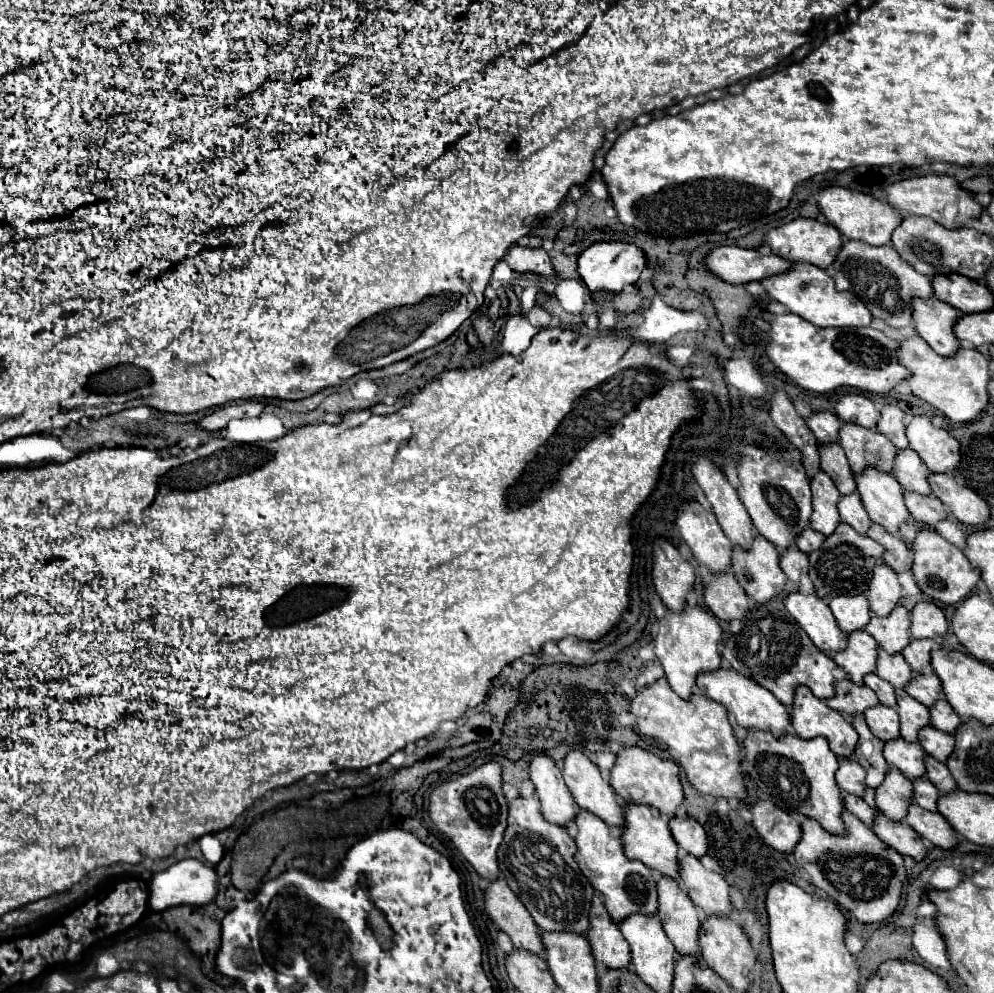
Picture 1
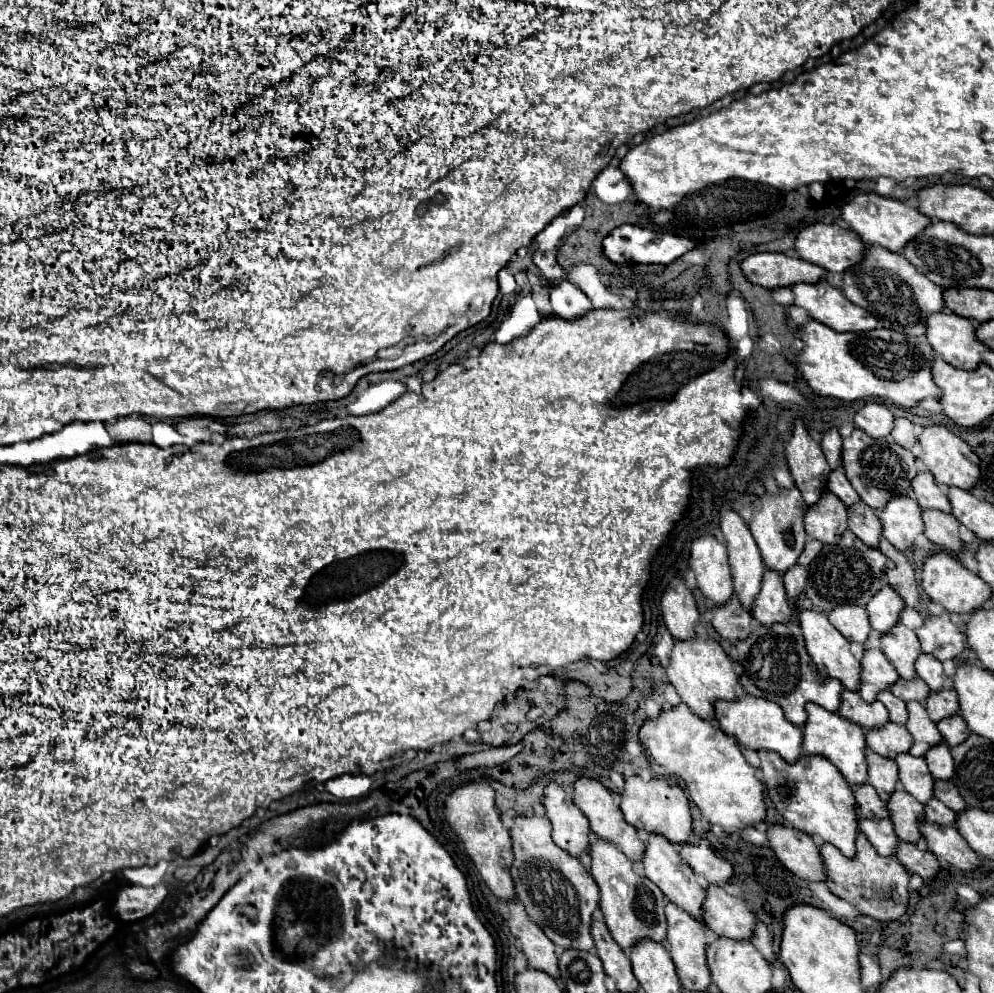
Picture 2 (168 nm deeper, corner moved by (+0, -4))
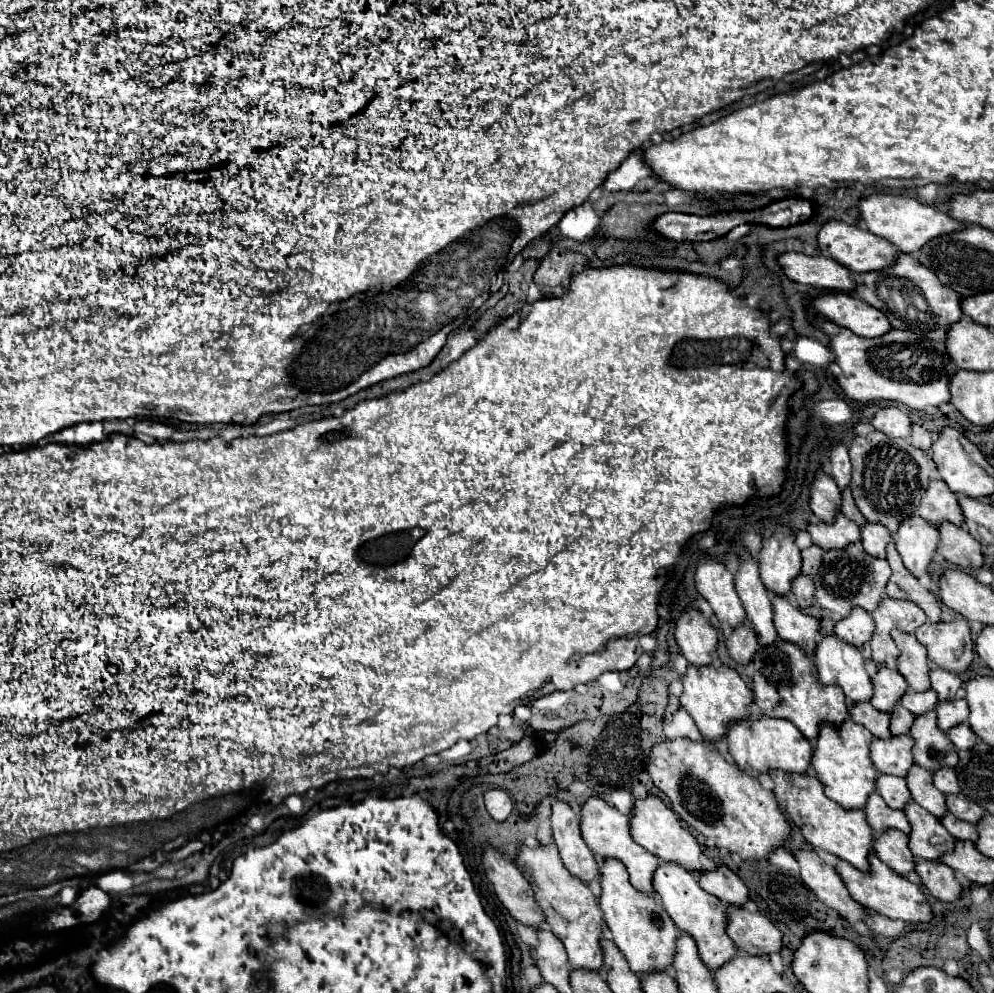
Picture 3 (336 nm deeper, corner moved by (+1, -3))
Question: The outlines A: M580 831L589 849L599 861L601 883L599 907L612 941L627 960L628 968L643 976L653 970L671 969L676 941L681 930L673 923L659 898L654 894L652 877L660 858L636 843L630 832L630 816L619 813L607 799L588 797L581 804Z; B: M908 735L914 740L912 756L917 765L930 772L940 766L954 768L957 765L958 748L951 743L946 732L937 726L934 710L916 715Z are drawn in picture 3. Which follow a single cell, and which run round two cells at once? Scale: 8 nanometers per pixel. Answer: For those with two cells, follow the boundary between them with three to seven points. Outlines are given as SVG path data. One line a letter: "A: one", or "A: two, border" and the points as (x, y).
A: two, border (601, 860), (607, 856), (617, 858), (626, 869), (630, 882), (639, 890), (654, 895)
B: one

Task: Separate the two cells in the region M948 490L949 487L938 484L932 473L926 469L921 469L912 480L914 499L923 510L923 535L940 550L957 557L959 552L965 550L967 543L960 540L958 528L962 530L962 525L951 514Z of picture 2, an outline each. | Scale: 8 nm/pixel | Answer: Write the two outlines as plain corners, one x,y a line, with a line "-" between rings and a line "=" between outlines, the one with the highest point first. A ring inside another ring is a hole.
921,469
912,480
914,499
922,510
940,510
951,513
952,506
948,498
949,487
938,484
932,473
=
924,510
922,518
925,526
923,535
940,550
951,553
953,557
965,550
967,543
964,544
958,534
958,528
962,530
961,522
953,514
940,510

